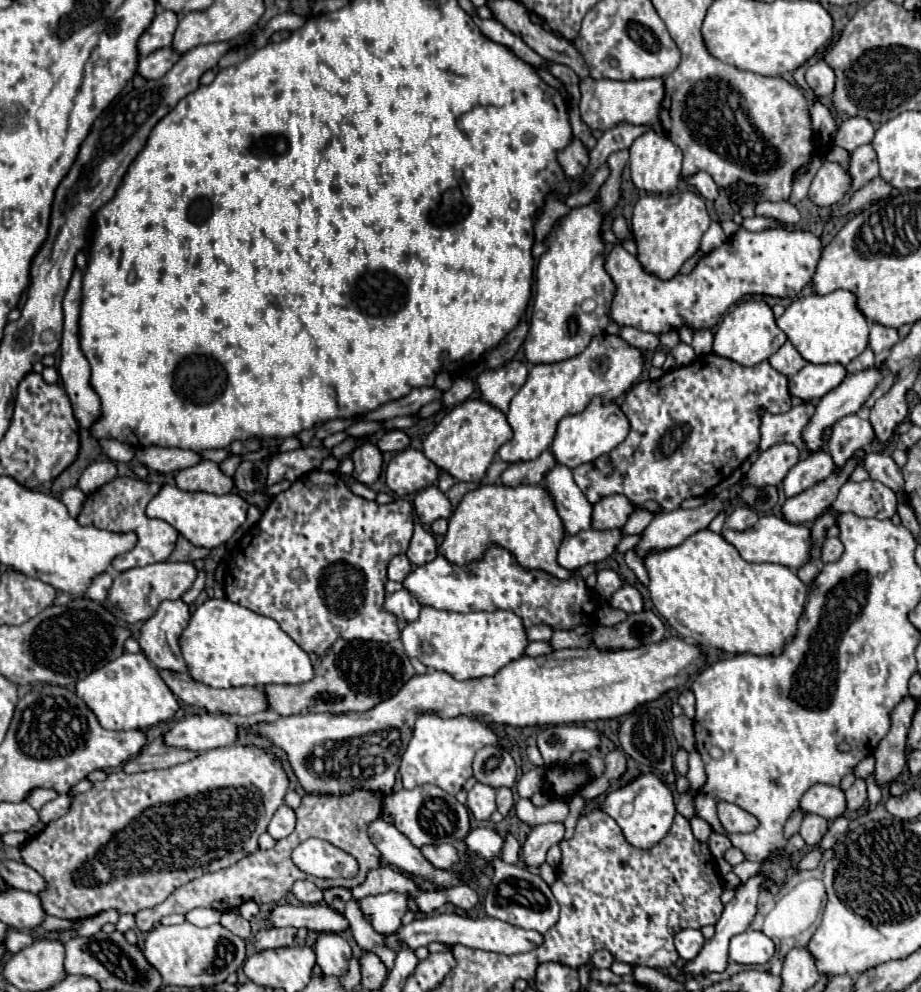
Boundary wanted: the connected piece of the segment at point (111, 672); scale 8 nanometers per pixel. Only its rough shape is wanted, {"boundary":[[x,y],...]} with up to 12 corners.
{"boundary":[[142,653],[76,683],[112,731],[146,729],[180,709]]}

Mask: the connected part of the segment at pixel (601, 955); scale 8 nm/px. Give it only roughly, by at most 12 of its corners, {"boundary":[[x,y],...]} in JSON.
{"boundary":[[598,951],[590,957],[594,969],[608,969],[612,957],[606,951]]}

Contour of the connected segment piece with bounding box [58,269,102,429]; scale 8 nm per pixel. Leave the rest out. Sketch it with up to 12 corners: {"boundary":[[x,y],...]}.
{"boundary":[[82,271],[64,295],[58,373],[80,427],[102,415],[80,349]]}

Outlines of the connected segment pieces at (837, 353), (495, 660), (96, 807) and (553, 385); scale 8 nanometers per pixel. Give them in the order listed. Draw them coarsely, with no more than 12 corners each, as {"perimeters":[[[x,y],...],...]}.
{"perimeters":[[[844,289],[794,299],[776,325],[802,359],[848,365],[868,321]],[[422,607],[410,657],[460,681],[490,677],[528,647],[510,611]],[[240,745],[118,771],[20,853],[46,915],[136,915],[256,853]],[[594,335],[572,359],[534,365],[506,417],[500,459],[550,447],[562,417],[616,401],[646,357]]]}

